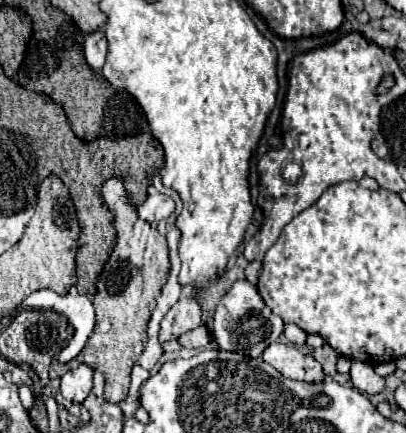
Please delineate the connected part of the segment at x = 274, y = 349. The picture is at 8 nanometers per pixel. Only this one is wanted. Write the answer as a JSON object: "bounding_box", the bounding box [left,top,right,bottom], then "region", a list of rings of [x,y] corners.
{"bounding_box":[262,343,324,383],"region":[[[270,343],[264,349],[262,359],[288,379],[296,379],[304,383],[320,383],[324,379],[320,363],[312,355],[298,349],[296,345]]]}

